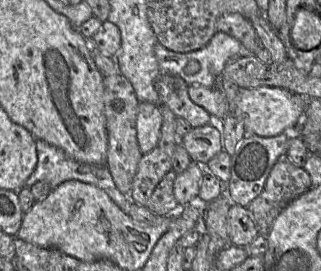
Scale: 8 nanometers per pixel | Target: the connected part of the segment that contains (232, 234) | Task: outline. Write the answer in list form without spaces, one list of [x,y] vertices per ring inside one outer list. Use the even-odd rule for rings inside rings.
[[[232,205],[228,212],[229,243],[238,247],[247,247],[258,235],[256,224],[248,208]]]

